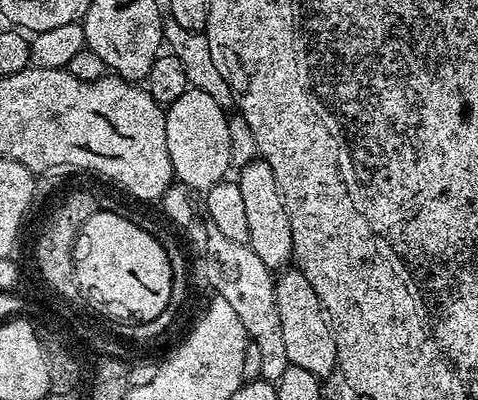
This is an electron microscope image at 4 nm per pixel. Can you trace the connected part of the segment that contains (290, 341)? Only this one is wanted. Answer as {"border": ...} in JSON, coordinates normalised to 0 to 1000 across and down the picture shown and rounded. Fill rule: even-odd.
{"border":[[[603,670],[586,690],[588,695],[579,705],[575,698],[573,705],[573,763],[577,798],[586,813],[590,870],[598,870],[603,910],[632,920],[663,950],[678,950],[692,925],[697,933],[705,923],[703,863],[695,848],[686,798],[657,720],[649,720],[649,700],[640,700],[640,690],[632,690],[628,675]]]}

